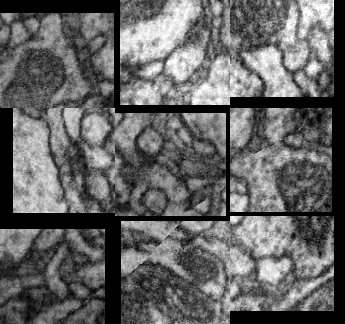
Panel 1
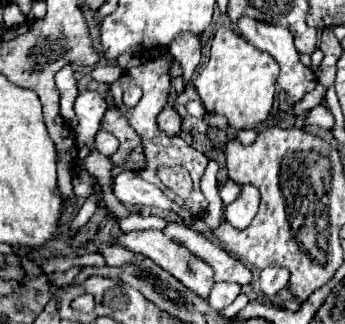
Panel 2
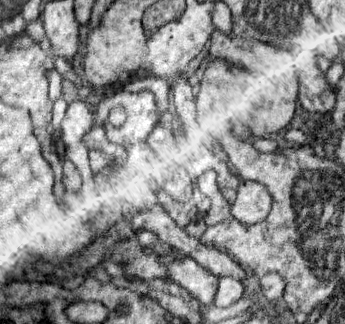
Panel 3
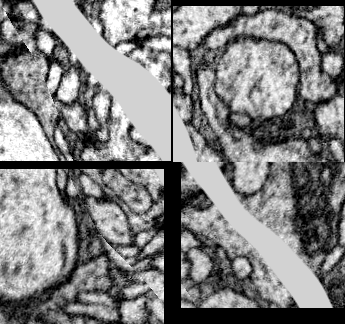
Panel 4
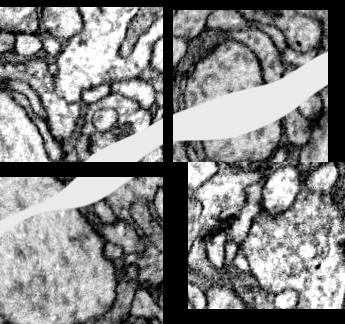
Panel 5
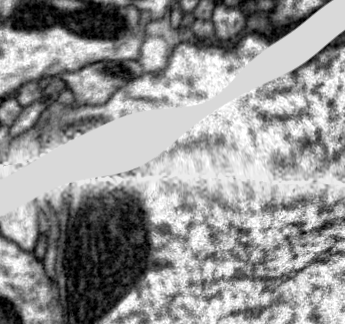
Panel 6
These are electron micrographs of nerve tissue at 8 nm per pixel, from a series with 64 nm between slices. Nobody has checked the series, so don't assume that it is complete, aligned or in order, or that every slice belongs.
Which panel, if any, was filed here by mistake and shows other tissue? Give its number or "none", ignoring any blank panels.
6

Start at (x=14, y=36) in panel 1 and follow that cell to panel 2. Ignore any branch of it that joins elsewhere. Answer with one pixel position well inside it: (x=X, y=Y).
(x=23, y=0)

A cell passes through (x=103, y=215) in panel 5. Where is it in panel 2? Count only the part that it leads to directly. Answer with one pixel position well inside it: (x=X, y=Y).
(x=131, y=190)

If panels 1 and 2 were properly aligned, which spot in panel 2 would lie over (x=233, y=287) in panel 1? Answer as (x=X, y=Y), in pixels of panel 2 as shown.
(x=240, y=300)

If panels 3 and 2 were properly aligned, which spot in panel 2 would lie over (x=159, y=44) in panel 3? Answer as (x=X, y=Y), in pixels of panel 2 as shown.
(x=170, y=17)

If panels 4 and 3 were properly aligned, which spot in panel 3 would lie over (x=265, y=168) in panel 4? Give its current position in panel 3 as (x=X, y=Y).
(x=269, y=199)

